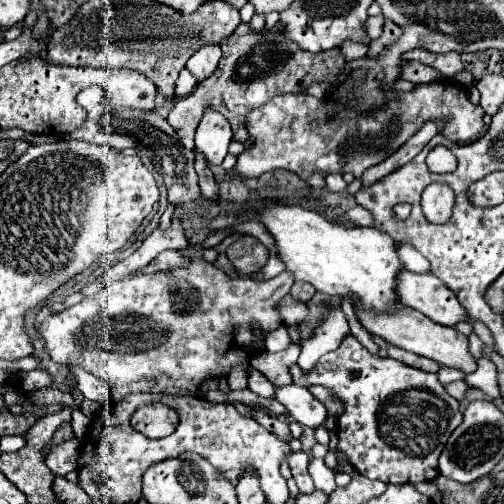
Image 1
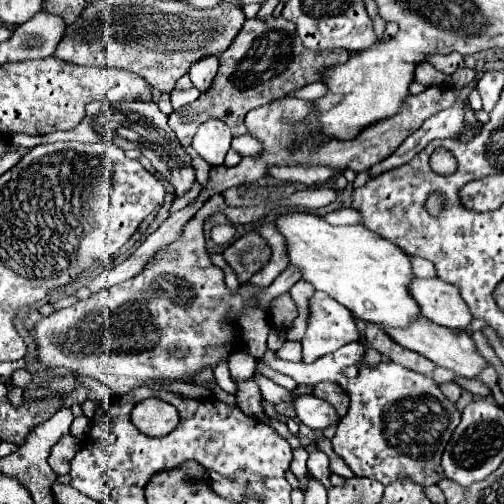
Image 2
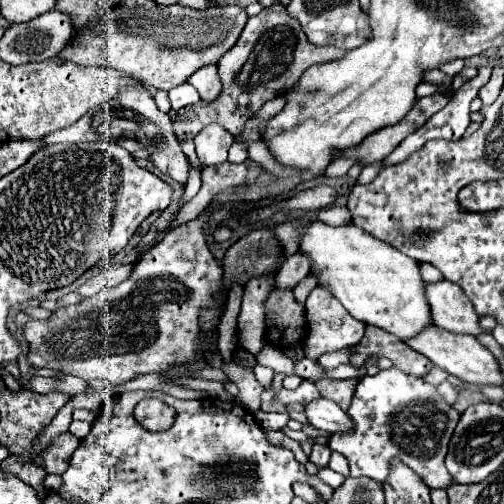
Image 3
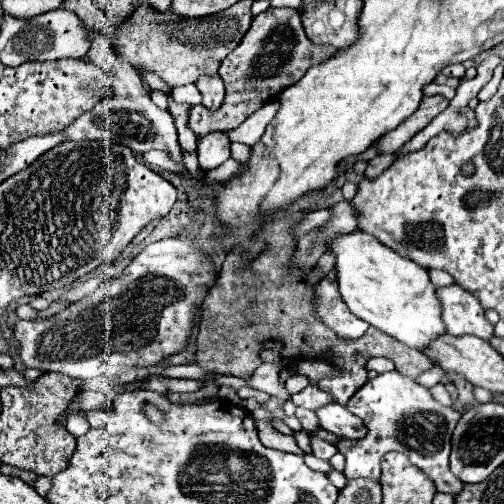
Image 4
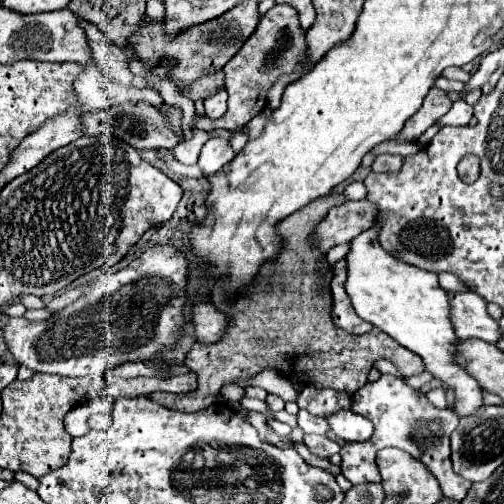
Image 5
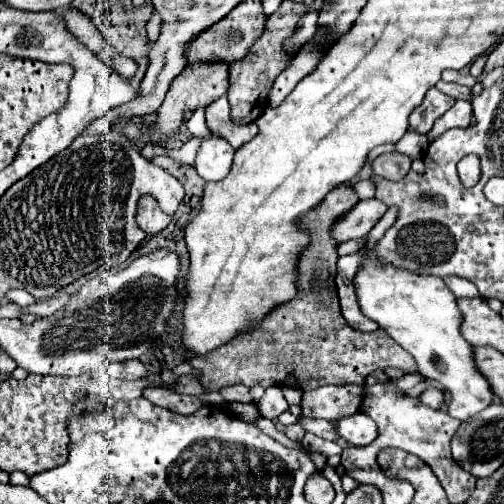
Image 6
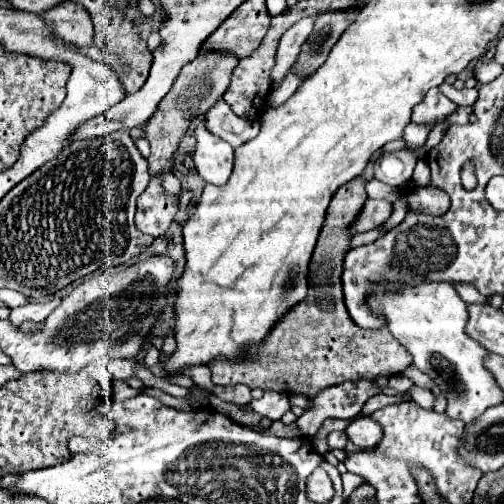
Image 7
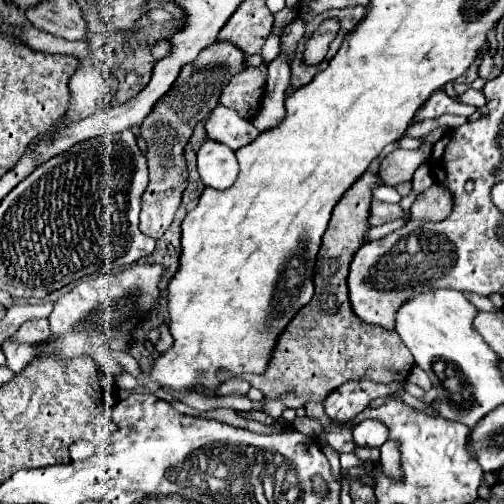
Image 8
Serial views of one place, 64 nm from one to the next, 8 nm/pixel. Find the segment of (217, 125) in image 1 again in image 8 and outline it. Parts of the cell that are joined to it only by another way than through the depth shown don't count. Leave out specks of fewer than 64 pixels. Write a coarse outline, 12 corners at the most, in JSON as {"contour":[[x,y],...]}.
{"contour":[[206,140],[198,150],[204,186],[226,190],[238,176],[230,148]]}

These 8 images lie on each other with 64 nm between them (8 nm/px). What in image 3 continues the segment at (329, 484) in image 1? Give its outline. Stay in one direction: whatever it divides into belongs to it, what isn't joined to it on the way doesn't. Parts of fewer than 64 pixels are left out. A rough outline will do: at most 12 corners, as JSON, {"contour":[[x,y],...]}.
{"contour":[[314,444],[310,462],[326,468],[332,450],[326,444]]}

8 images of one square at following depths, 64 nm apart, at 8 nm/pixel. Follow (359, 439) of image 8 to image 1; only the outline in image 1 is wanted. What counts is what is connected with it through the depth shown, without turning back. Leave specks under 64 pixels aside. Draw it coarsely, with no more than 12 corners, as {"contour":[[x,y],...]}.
{"contour":[[276,386],[276,400],[302,426],[318,428],[328,418],[306,388]]}

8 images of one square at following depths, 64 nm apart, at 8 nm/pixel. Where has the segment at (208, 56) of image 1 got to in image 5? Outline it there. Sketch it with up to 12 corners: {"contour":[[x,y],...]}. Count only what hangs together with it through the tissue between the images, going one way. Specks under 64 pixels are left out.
{"contour":[[226,90],[204,100],[206,116],[218,120],[224,116]]}

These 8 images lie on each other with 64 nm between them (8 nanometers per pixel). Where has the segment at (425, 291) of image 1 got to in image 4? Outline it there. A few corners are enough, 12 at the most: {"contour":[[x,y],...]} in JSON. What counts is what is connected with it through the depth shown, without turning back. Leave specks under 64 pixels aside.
{"contour":[[458,284],[440,288],[448,334],[494,336],[480,300]]}

